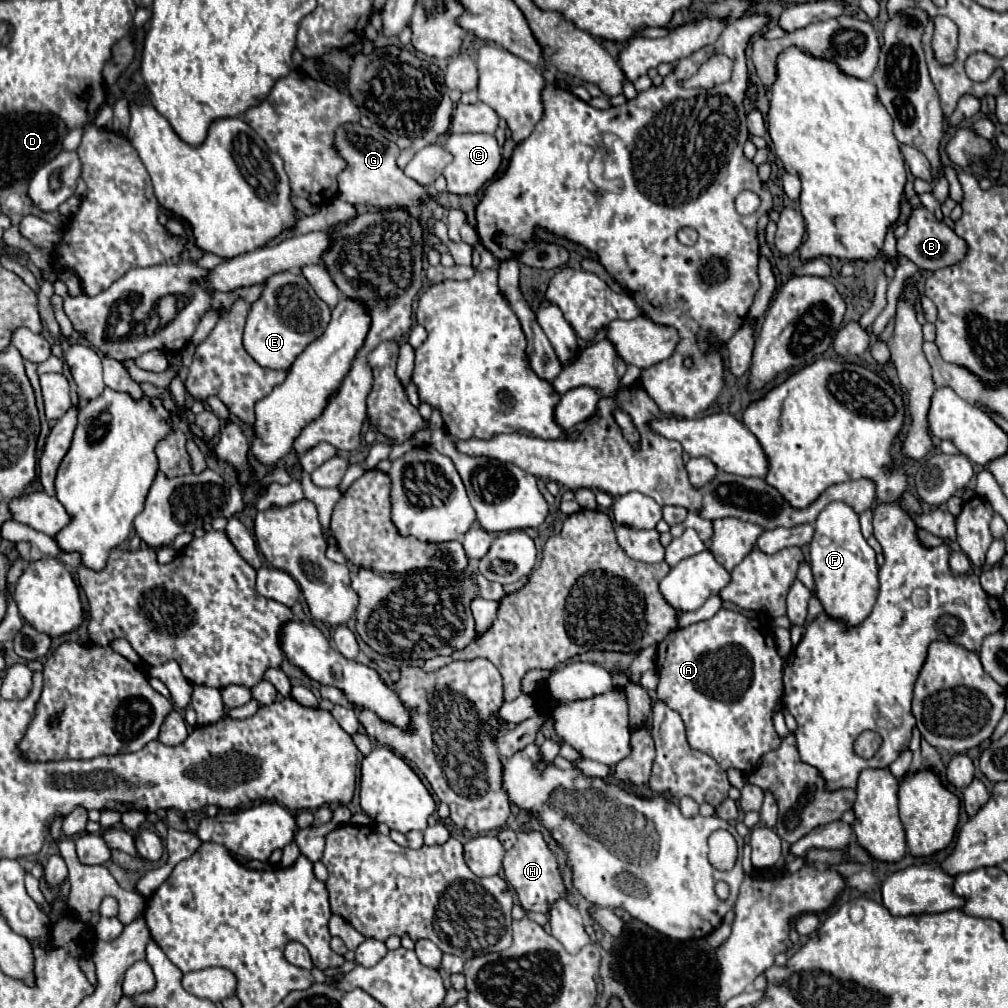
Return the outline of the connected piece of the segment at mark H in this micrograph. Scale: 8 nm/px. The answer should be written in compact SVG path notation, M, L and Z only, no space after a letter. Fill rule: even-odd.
M537 830L529 832L517 832L517 844L507 850L503 858L503 870L505 880L515 888L519 896L519 904L525 912L549 912L553 902L559 898L567 898L567 888L561 878L561 870L557 866L557 856L551 852L547 842L543 840L543 834Z

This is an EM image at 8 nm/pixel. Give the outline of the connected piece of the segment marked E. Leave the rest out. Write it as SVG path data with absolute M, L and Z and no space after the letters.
M279 272L267 278L263 296L251 306L243 346L259 366L287 372L295 358L323 334L329 320L331 308L315 294L303 274Z

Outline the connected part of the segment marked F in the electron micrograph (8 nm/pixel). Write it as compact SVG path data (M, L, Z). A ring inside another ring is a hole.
M831 502L815 520L815 536L811 540L811 568L815 576L815 596L821 600L823 610L857 626L871 612L879 582L875 550L861 534L859 514L845 502Z

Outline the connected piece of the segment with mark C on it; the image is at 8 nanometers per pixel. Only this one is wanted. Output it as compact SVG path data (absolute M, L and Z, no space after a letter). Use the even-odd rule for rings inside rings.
M451 134L445 148L453 154L453 162L443 170L447 180L447 190L457 196L475 196L499 170L501 166L501 146L491 134Z

